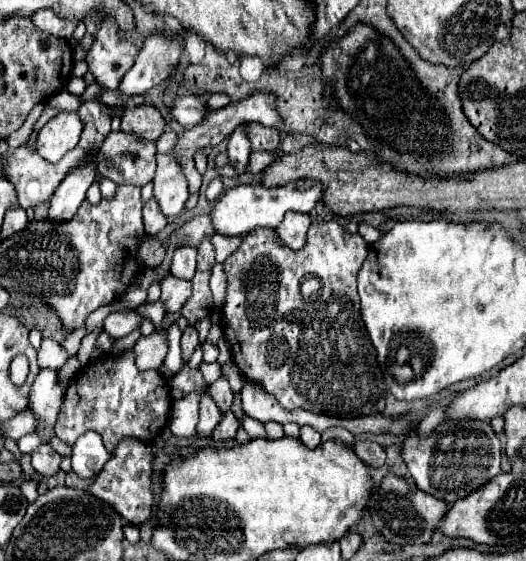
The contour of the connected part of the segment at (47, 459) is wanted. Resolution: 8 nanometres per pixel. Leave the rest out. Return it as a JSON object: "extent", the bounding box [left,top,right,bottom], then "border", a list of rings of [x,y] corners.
{"extent":[32,443,62,475],"border":[[[50,443],[40,445],[32,453],[32,467],[42,475],[54,475],[60,469],[60,461],[62,461],[62,457],[52,449]]]}

